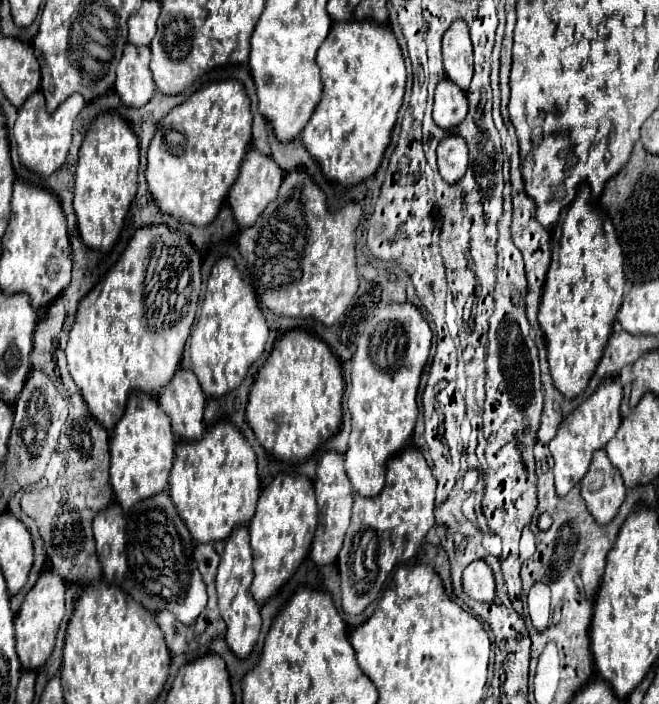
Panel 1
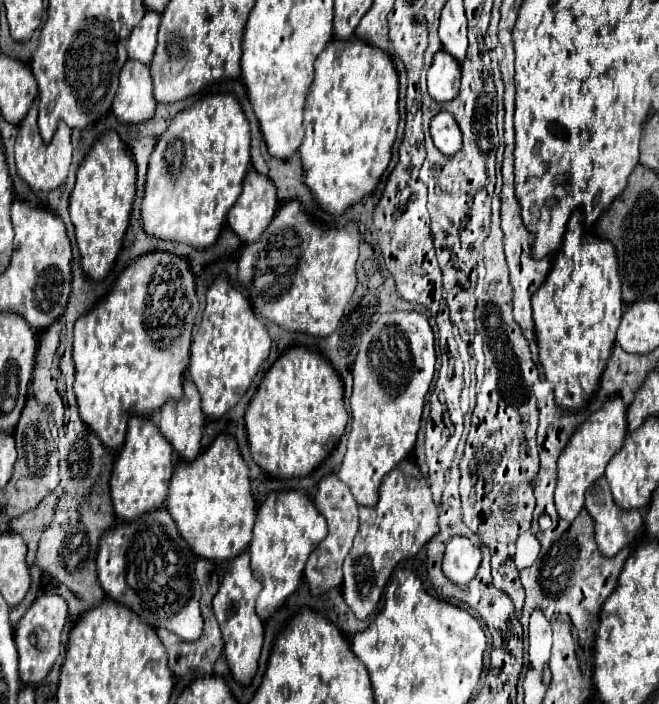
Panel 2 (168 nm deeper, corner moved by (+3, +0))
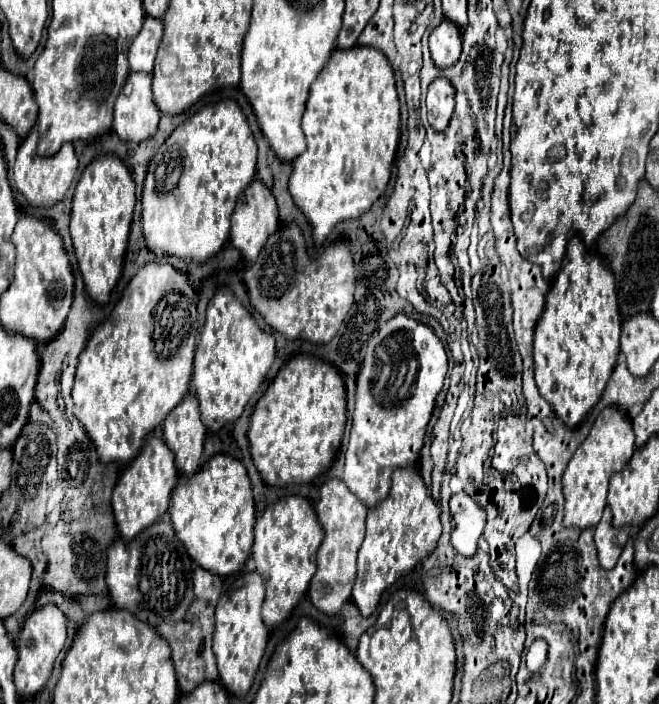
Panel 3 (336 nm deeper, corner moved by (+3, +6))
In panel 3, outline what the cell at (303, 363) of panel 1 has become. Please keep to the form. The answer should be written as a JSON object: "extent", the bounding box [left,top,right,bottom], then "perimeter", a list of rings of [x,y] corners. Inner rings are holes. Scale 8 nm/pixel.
{"extent":[249,355,345,485],"perimeter":[[[295,355],[283,363],[263,397],[257,401],[249,425],[251,457],[269,485],[311,483],[329,469],[345,429],[345,385],[341,373],[315,355]]]}

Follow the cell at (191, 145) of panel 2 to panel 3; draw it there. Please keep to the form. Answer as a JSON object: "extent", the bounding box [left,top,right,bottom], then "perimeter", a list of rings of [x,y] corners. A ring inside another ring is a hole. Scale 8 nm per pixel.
{"extent":[141,99,257,263],"perimeter":[[[233,99],[201,107],[167,137],[149,163],[141,199],[141,221],[147,247],[157,255],[191,257],[199,263],[213,257],[229,239],[229,217],[237,197],[255,179],[255,161],[257,145],[241,107]]]}

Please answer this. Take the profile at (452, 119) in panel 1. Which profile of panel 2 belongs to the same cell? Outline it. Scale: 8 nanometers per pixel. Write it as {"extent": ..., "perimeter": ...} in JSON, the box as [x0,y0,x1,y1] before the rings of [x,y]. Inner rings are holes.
{"extent":[427,51,461,103],"perimeter":[[[437,51],[427,71],[429,95],[437,103],[447,103],[457,95],[459,79],[461,79],[461,65],[457,63],[457,59],[453,59],[453,55],[449,55],[447,51]]]}

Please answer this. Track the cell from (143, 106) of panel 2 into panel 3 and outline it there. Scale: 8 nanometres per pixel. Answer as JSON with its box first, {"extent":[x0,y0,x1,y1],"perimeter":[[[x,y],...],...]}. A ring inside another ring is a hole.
{"extent":[113,71,159,143],"perimeter":[[[129,71],[115,103],[113,129],[123,141],[139,143],[151,137],[159,123],[159,109],[151,95],[151,75]]]}

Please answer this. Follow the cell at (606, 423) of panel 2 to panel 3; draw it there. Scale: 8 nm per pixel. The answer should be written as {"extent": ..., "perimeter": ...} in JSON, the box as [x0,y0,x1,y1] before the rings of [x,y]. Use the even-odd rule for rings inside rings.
{"extent":[563,407,635,527],"perimeter":[[[607,407],[593,423],[587,439],[579,445],[579,449],[573,453],[565,473],[563,473],[563,495],[565,495],[565,517],[563,523],[567,527],[591,527],[601,521],[605,501],[607,501],[607,489],[609,489],[609,477],[615,471],[621,471],[623,465],[629,461],[631,453],[635,451],[635,437],[633,429],[629,425],[629,417],[617,407]]]}

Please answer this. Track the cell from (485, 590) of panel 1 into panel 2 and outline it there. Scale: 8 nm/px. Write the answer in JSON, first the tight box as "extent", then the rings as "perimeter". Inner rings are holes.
{"extent":[441,535,481,587],"perimeter":[[[455,535],[449,541],[441,561],[443,573],[461,587],[465,587],[477,575],[479,563],[481,563],[479,545],[461,535]]]}

